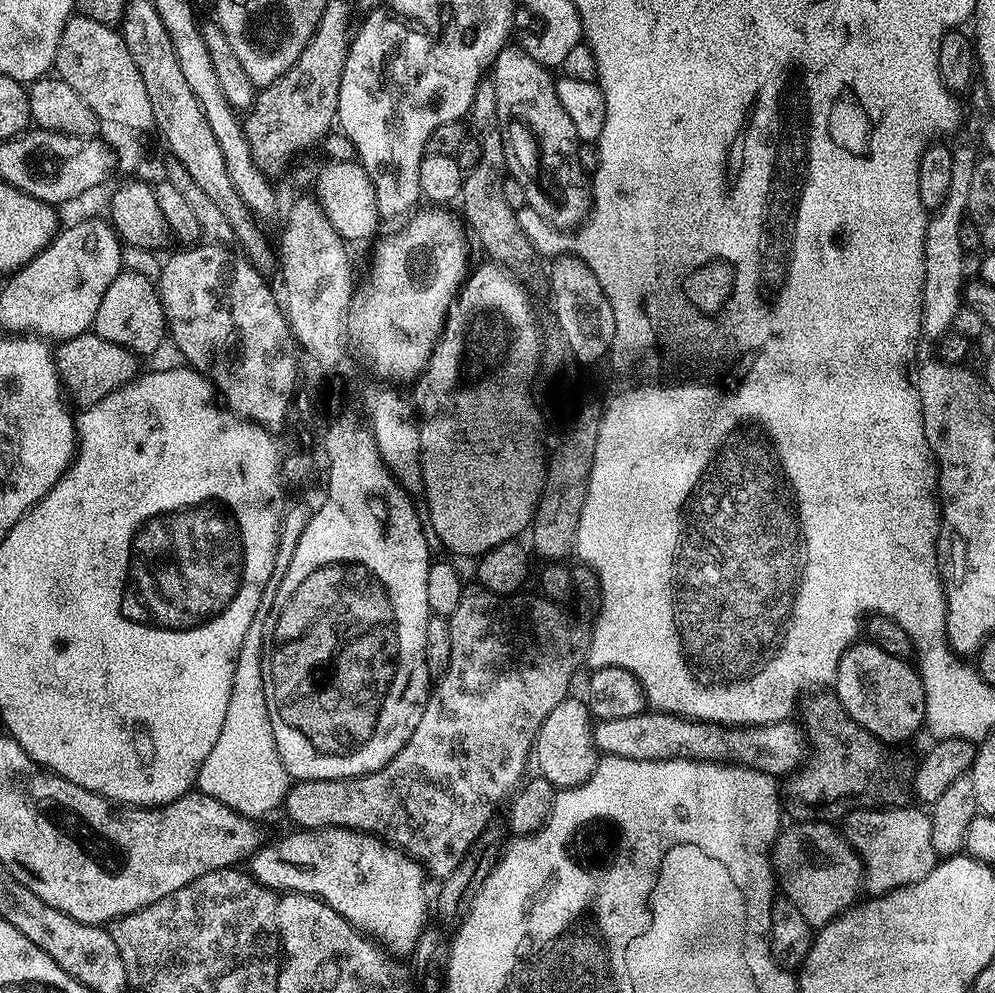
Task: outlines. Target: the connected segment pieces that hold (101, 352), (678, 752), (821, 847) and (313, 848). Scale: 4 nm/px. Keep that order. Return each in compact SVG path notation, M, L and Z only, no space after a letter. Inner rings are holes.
M87 331L65 341L61 341L55 349L56 369L61 383L75 394L79 407L85 408L97 404L102 398L131 382L137 377L139 357L135 353L109 342L100 335Z
M645 710L630 718L596 720L592 742L601 757L617 756L627 760L707 760L739 764L773 778L787 778L809 759L810 737L791 719L763 726L736 726L729 730L700 718L685 718L671 712Z
M800 822L795 825L792 836L796 844L804 848L816 843L816 848L804 852L804 864L788 864L782 872L782 892L787 899L798 906L802 918L806 918L808 927L819 930L831 920L848 911L861 899L864 883L864 866L855 848L839 831L835 832L828 822ZM861 892L861 896L860 896ZM860 896L860 897L859 897Z
M310 828L292 830L289 836L276 840L273 844L265 843L256 849L250 857L250 875L262 885L280 894L301 892L304 896L314 896L328 904L342 918L352 923L352 927L363 932L373 941L381 940L389 953L411 953L416 947L424 920L430 916L430 896L424 893L424 870L411 857L402 855L393 847L373 836L360 832L351 832L348 828Z

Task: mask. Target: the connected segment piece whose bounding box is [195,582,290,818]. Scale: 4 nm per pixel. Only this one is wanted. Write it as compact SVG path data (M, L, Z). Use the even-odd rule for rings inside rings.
M269 582L258 602L258 610L250 622L250 630L246 630L242 650L236 659L236 669L232 675L232 689L230 690L230 706L226 706L226 722L222 722L222 734L218 734L218 742L214 742L214 750L210 750L210 754L206 754L206 758L200 763L200 772L196 775L195 782L195 787L199 791L247 818L264 816L267 812L274 811L275 808L277 811L290 787L288 771L286 766L282 766L282 758L278 754L278 746L274 742L274 730L270 726L270 714L266 710L266 694L262 686L262 670L260 669L260 658L266 648L264 619L270 610L275 593L275 583Z

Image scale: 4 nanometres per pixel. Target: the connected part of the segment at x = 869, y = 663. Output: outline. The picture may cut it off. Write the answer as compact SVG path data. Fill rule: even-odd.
M869 642L853 643L851 648L844 651L838 662L834 694L840 700L846 714L850 714L850 718L854 718L858 726L862 726L889 746L900 746L903 740L910 739L919 728L922 728L926 720L926 693L919 671L909 661L886 654L878 645Z

